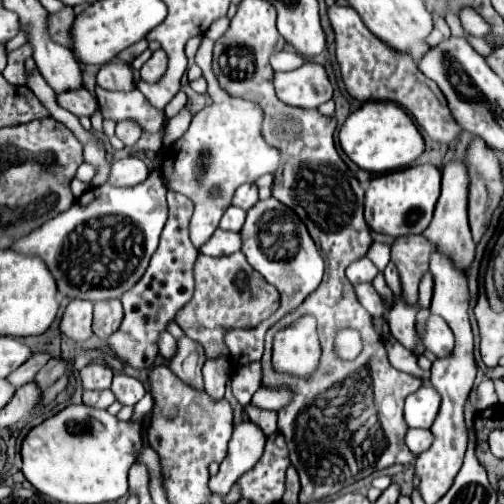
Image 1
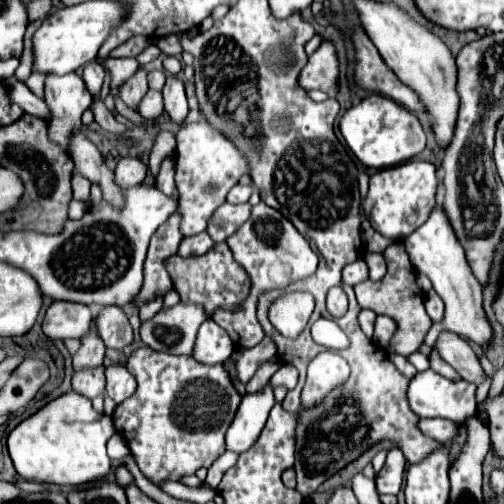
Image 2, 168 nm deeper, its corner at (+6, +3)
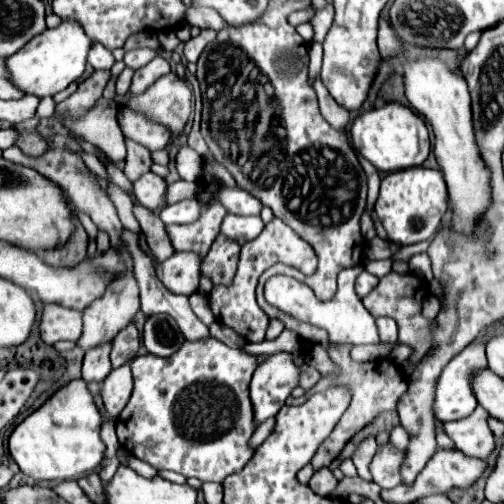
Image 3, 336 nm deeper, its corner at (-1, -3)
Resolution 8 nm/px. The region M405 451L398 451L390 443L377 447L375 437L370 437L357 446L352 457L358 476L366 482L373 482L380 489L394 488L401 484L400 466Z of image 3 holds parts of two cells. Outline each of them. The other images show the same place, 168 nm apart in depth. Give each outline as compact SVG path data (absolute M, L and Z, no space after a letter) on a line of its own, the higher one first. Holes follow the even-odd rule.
M370 437L370 439L357 446L357 450L352 457L352 463L357 470L358 476L366 482L374 481L374 475L370 473L370 464L376 455L377 449L375 437Z
M390 443L379 447L370 464L370 473L374 475L375 483L380 489L394 488L401 484L400 466L405 451L398 451Z

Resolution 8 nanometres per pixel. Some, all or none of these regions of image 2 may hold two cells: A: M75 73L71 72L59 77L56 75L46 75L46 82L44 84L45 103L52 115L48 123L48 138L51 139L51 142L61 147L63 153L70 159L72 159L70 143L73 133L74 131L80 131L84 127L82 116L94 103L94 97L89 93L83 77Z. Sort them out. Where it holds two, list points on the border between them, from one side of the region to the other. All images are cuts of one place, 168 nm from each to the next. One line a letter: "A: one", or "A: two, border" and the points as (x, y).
A: one

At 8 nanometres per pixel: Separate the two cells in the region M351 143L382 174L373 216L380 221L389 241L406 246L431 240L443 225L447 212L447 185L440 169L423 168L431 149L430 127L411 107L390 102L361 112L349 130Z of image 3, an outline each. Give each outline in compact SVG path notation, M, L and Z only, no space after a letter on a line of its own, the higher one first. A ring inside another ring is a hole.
M390 102L361 112L349 130L351 143L361 156L384 175L397 170L422 166L431 149L430 127L411 107Z
M418 166L384 174L381 180L373 216L380 221L389 241L406 246L431 240L437 230L441 229L443 217L450 206L442 171Z

